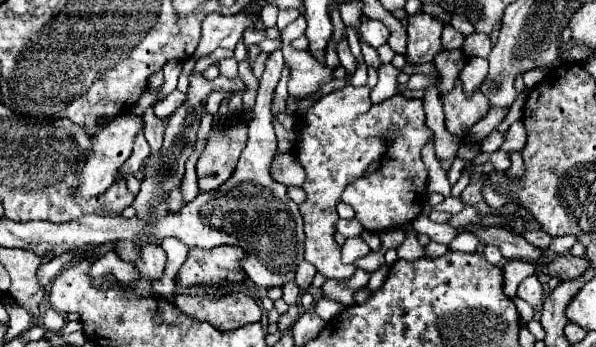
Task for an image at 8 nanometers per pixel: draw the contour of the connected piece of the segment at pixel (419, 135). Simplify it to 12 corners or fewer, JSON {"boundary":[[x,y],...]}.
{"boundary":[[396,94],[356,118],[382,138],[372,176],[342,200],[374,234],[414,222],[426,202],[420,152],[434,142],[422,100]]}

